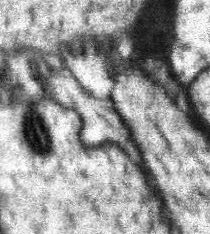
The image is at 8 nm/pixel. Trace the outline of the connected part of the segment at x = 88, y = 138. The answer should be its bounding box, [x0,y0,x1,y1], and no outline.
[43,65,131,149]

